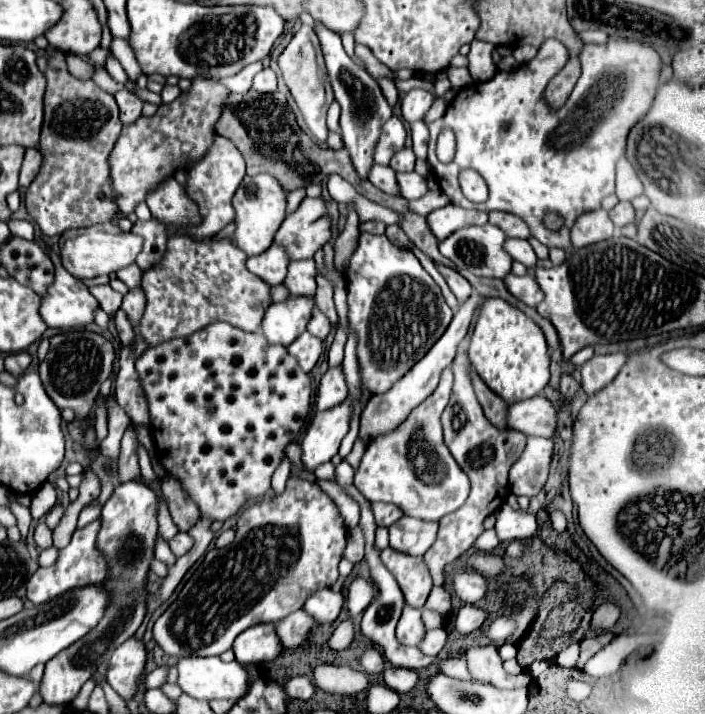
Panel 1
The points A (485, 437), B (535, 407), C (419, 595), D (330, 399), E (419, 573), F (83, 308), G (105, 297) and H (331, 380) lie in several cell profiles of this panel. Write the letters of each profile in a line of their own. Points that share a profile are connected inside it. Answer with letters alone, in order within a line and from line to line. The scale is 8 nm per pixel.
A
B
C E
D H
F
G

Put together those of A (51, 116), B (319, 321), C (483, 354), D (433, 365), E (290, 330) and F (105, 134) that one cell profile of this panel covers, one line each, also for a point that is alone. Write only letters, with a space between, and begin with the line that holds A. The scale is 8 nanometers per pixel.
A F
B
C
D
E

